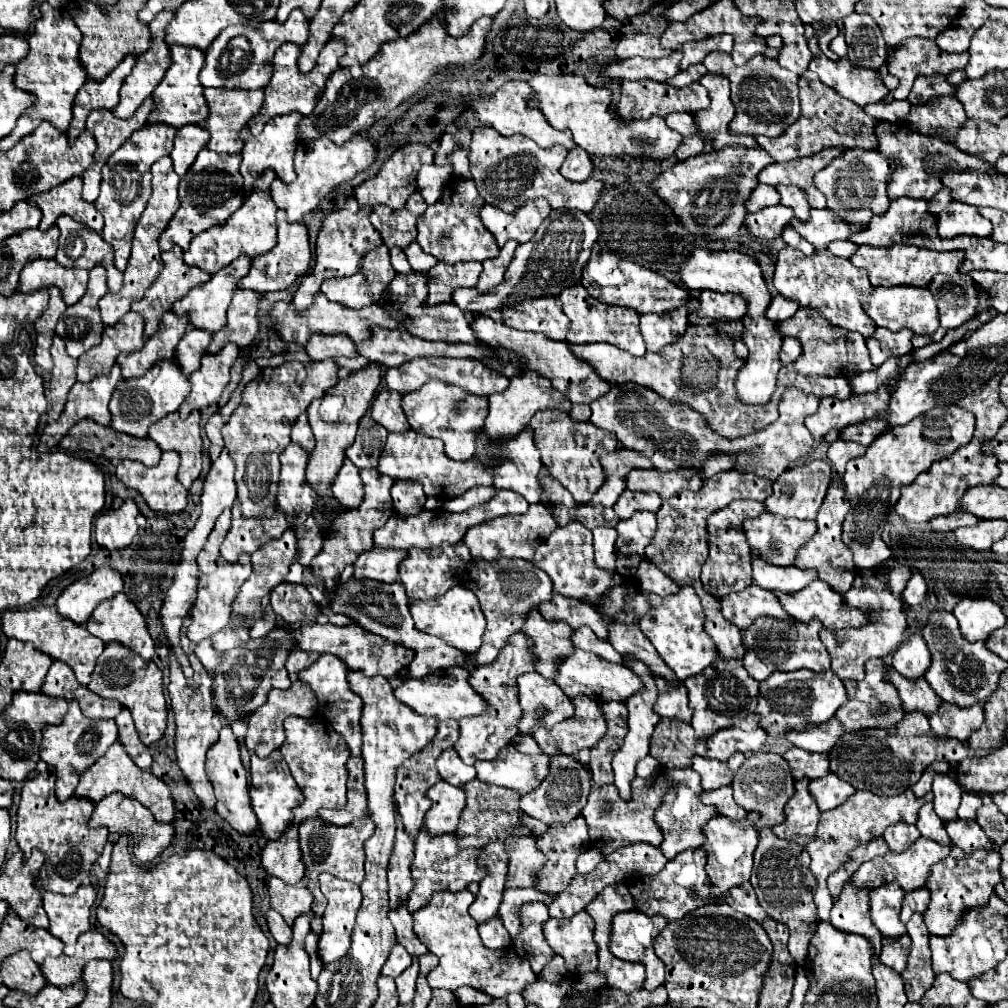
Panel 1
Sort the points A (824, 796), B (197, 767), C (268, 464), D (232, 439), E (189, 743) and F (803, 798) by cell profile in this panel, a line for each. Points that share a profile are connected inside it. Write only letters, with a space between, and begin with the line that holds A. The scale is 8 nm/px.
A
B E
C D
F

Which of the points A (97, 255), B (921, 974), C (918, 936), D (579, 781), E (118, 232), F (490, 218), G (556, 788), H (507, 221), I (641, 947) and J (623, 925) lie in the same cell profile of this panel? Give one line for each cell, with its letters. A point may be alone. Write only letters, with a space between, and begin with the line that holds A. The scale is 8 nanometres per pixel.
A
B C
D G
E
F H
I J

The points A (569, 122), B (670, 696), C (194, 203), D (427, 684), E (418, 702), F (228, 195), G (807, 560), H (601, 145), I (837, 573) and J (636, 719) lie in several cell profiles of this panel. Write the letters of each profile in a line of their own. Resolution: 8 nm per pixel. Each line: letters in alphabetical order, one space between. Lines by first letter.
A H
B
C F
D E
G I
J

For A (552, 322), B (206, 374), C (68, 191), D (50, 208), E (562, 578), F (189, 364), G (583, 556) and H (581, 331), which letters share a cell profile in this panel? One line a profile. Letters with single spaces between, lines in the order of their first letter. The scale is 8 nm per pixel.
A
B
C D
E G
F
H

